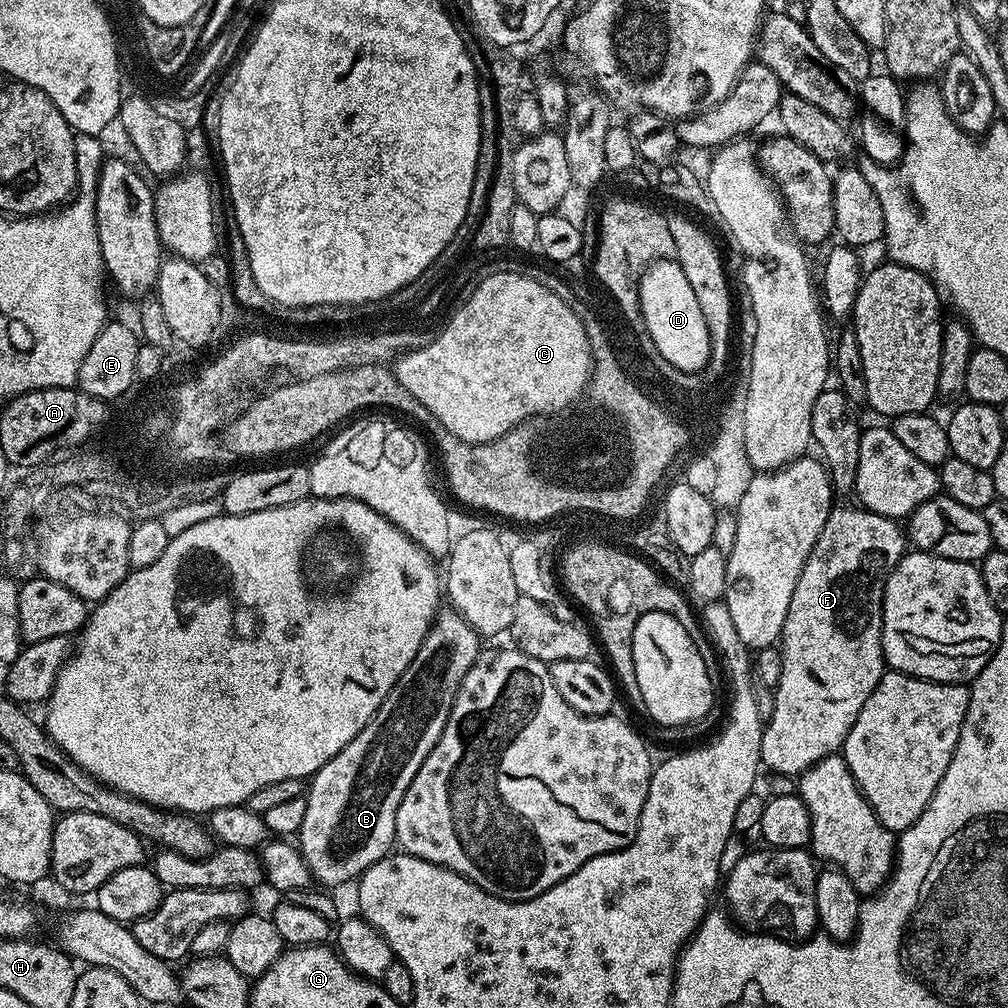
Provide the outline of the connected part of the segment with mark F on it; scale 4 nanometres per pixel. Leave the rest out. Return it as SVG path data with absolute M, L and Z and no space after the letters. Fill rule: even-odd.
M863 506L856 508L833 507L828 515L826 526L822 526L822 534L818 534L818 542L814 542L814 550L810 550L810 558L806 558L806 566L802 566L802 574L798 578L798 586L794 586L794 598L790 598L790 610L786 614L786 622L782 639L779 641L780 657L782 658L782 678L780 685L775 688L774 714L764 725L762 742L760 743L760 762L765 769L777 772L780 776L799 777L807 768L814 766L822 758L839 753L844 747L844 739L850 734L850 726L858 718L862 706L866 706L866 698L878 686L884 677L886 661L882 646L882 614L884 613L884 584L892 573L892 568L906 555L906 532L897 521L886 518L882 514L869 512Z

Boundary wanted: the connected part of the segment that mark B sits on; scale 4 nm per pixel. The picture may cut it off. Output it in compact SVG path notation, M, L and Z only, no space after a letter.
M455 610L447 611L441 611L433 620L432 628L426 634L418 654L414 654L402 678L398 678L390 694L386 694L374 718L370 718L367 726L339 754L330 758L326 766L318 769L307 785L306 818L302 818L298 833L298 849L309 868L311 879L317 885L344 884L352 879L355 881L364 875L366 869L374 866L374 862L393 851L396 844L396 815L402 794L406 794L414 774L418 774L418 766L422 766L426 754L430 754L438 742L462 678L466 678L470 666L474 666L482 654L482 637Z

